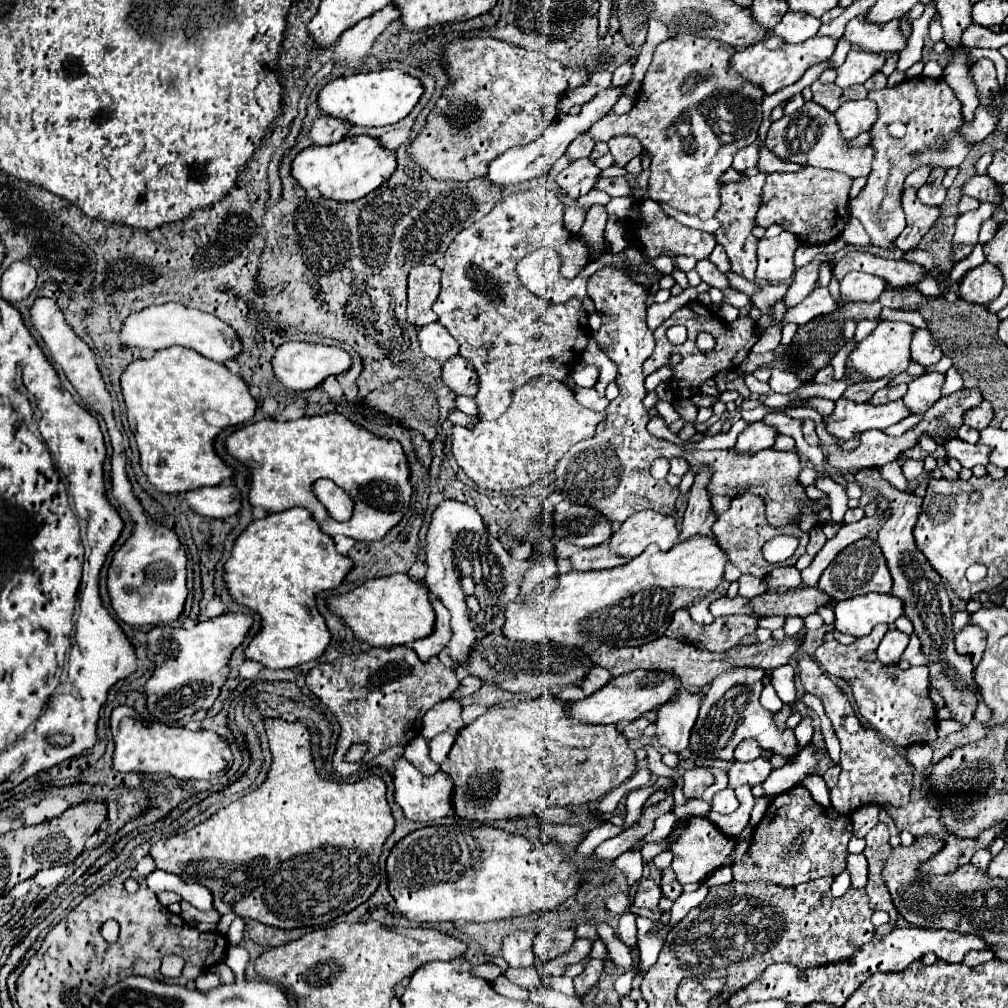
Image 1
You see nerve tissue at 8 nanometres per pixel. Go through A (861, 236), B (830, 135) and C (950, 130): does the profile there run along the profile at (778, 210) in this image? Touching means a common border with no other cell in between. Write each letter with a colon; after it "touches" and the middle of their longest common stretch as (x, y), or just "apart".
A: touches (844, 226)
B: touches (829, 169)
C: touches (847, 207)

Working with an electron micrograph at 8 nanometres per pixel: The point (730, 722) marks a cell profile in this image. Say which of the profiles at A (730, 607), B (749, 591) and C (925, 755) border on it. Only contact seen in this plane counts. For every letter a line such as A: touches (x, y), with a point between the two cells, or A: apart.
A: apart
B: apart
C: apart

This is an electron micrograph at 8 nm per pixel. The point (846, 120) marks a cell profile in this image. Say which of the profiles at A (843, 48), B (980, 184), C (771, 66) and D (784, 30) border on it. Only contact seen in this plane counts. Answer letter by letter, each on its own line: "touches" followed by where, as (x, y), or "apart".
A: apart
B: apart
C: apart
D: apart

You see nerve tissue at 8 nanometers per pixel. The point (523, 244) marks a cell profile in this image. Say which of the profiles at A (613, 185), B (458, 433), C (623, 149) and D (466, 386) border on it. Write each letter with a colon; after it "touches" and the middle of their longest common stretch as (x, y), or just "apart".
A: apart
B: touches (515, 389)
C: apart
D: touches (474, 369)

